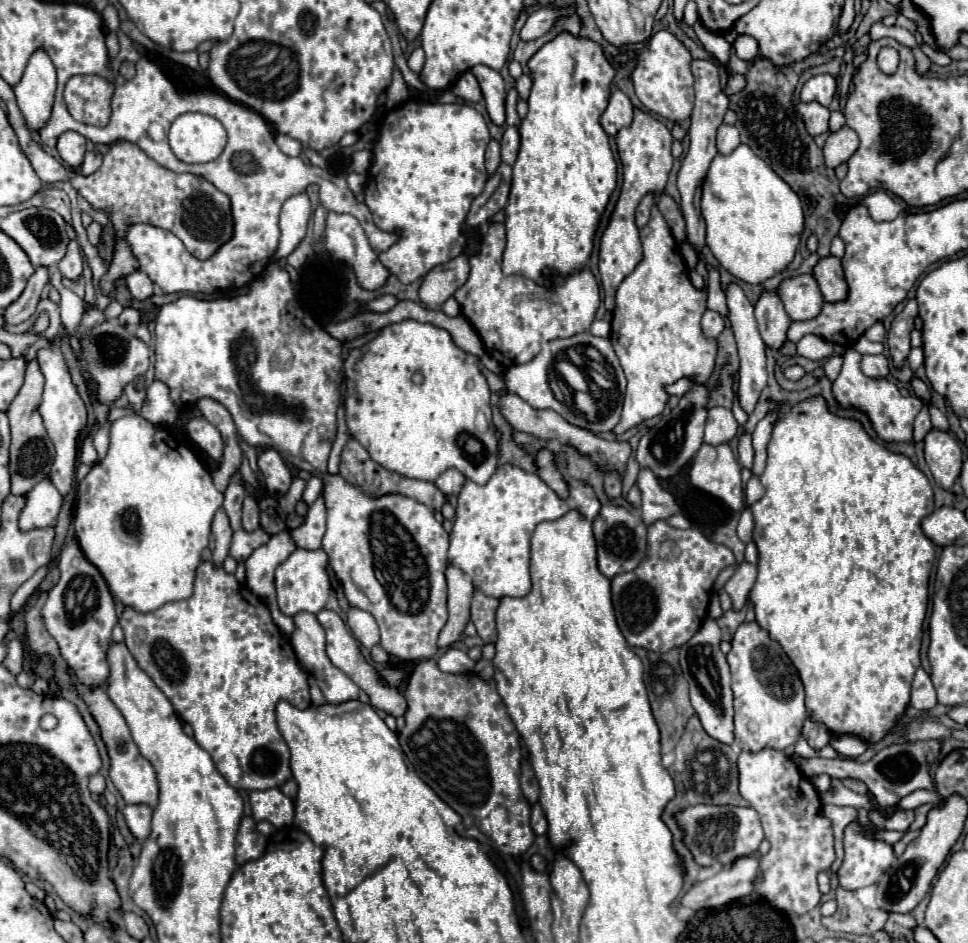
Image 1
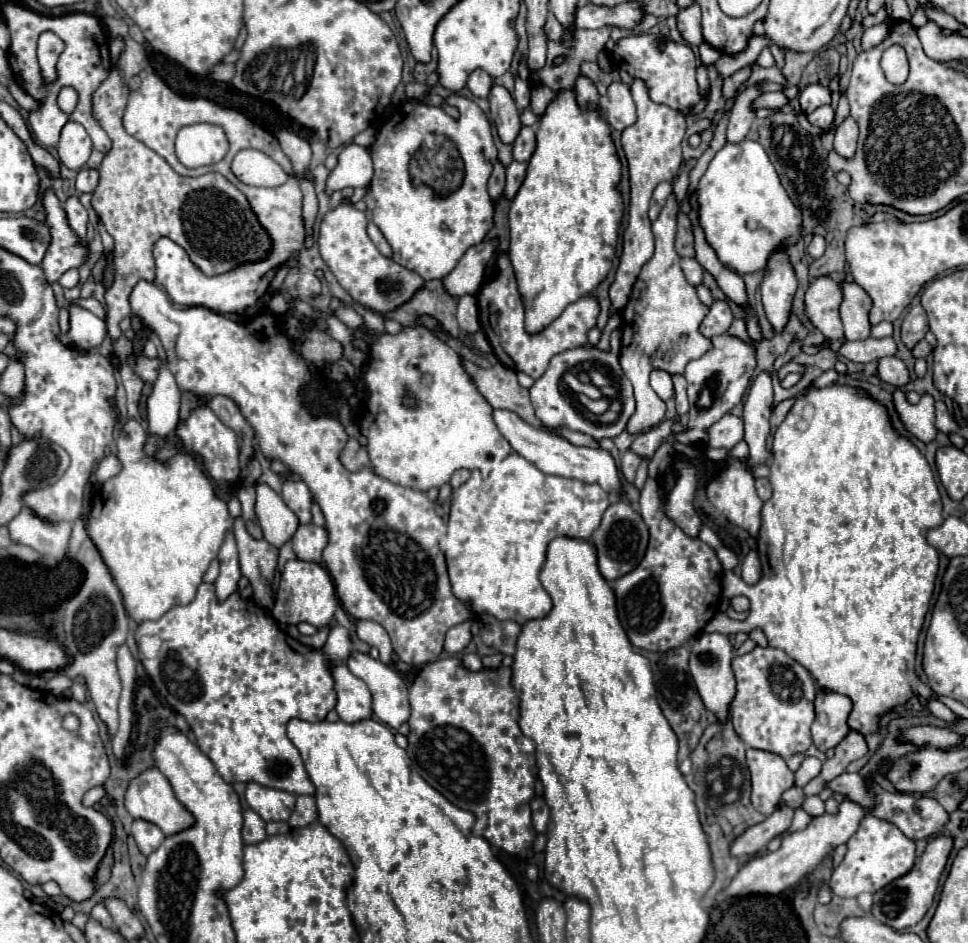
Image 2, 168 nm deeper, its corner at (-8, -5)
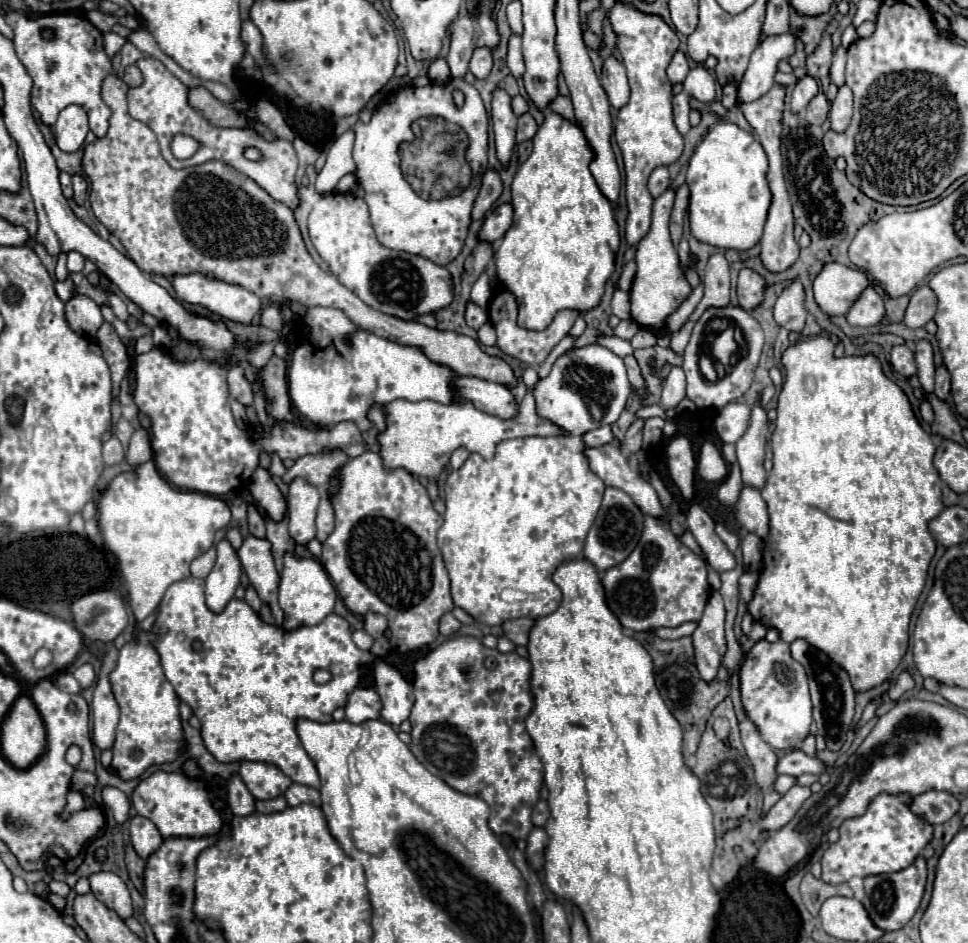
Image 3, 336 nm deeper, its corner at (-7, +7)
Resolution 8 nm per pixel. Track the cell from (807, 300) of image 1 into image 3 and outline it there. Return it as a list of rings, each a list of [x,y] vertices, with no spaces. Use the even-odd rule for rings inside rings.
[[[828,263],[814,279],[814,299],[826,315],[846,315],[850,305],[866,287],[868,277],[864,271],[848,269],[838,263]]]

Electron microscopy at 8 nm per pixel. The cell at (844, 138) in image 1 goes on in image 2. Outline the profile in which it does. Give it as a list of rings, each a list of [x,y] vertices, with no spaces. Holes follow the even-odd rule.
[[[847,117],[837,129],[835,129],[835,151],[841,157],[853,157],[855,147],[857,147],[857,135],[859,135],[859,127],[855,123],[853,117]]]

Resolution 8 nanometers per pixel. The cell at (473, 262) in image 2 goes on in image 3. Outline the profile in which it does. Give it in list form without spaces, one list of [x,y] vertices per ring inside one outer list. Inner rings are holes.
[[[500,205],[490,215],[486,215],[486,219],[478,231],[478,239],[486,241],[486,243],[494,243],[496,239],[504,237],[504,233],[508,231],[510,225],[512,225],[512,207]]]

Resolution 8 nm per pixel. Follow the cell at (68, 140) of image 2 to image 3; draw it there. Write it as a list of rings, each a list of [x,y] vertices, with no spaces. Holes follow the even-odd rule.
[[[68,105],[52,127],[56,143],[62,151],[74,153],[84,147],[84,139],[88,133],[88,117],[86,111],[78,105]]]

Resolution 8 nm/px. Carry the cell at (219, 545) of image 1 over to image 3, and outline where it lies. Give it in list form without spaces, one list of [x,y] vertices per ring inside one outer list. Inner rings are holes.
[[[222,539],[216,545],[216,551],[216,565],[206,577],[206,605],[214,613],[220,613],[226,607],[226,603],[234,597],[234,591],[240,585],[242,563],[228,539]]]

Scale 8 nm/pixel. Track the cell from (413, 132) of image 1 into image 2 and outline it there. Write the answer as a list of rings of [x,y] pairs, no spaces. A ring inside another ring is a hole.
[[[449,95],[445,105],[459,107],[461,117],[449,117],[443,107],[431,107],[421,101],[405,101],[401,109],[389,121],[385,121],[375,143],[369,147],[375,173],[363,197],[367,203],[367,219],[379,227],[393,249],[391,259],[419,273],[425,281],[447,277],[463,253],[485,239],[493,225],[495,209],[487,193],[487,179],[497,161],[491,124],[479,105],[467,97]],[[429,133],[443,133],[453,139],[465,163],[463,185],[445,197],[445,201],[435,197],[433,189],[429,187],[413,187],[409,179],[409,159]]]

